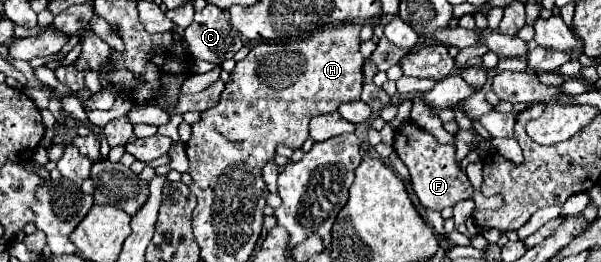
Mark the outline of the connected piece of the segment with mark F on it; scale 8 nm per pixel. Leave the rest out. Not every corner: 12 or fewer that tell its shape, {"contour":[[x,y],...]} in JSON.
{"contour":[[408,119],[392,147],[424,207],[472,199],[454,145]]}

